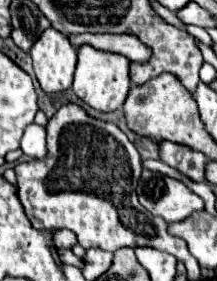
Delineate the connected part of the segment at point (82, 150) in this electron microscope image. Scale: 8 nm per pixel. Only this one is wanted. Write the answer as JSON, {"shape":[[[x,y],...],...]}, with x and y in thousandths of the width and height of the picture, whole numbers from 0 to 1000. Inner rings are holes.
{"shape":[[[295,370],[240,420],[221,470],[221,562],[203,577],[92,577],[74,605],[83,690],[111,747],[129,747],[129,776],[147,804],[194,819],[276,819],[313,811],[359,840],[359,861],[387,883],[470,883],[535,897],[562,875],[700,875],[802,904],[829,932],[903,932],[876,911],[848,854],[774,833],[774,797],[751,776],[710,772],[664,747],[627,698],[627,662],[654,612],[654,562],[627,520],[590,498],[590,484],[516,434],[479,434],[396,406],[396,391],[359,370]]]}

